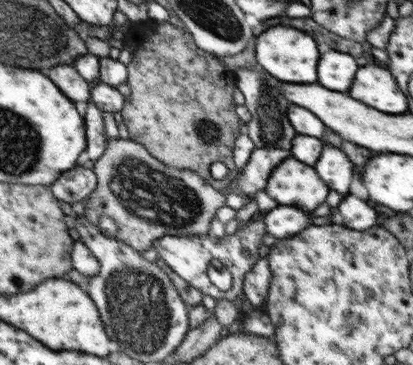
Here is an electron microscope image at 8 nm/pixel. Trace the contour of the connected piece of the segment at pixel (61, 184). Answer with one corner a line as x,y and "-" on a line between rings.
77,165
63,172
49,188
58,201
73,205
89,197
97,181
93,170

